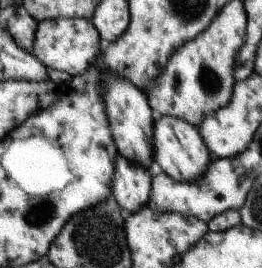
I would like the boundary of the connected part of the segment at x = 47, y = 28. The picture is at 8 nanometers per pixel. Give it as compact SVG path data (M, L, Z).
M51 18L38 23L33 55L45 67L65 71L71 77L85 73L92 66L104 44L87 18Z

